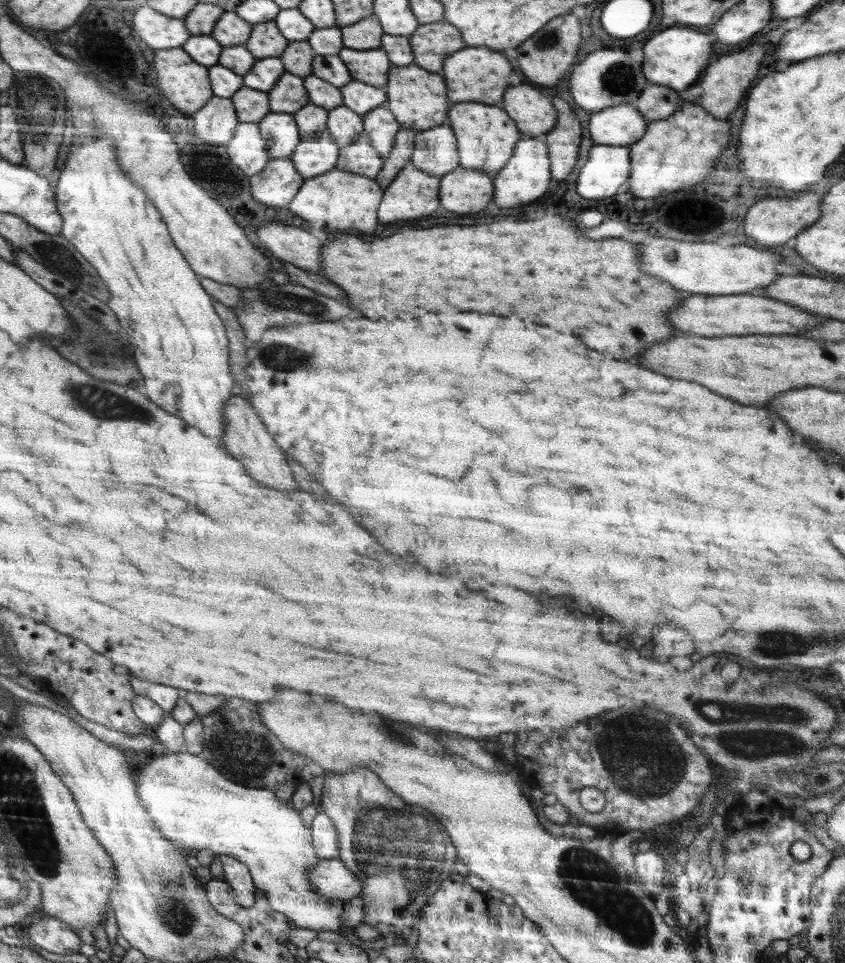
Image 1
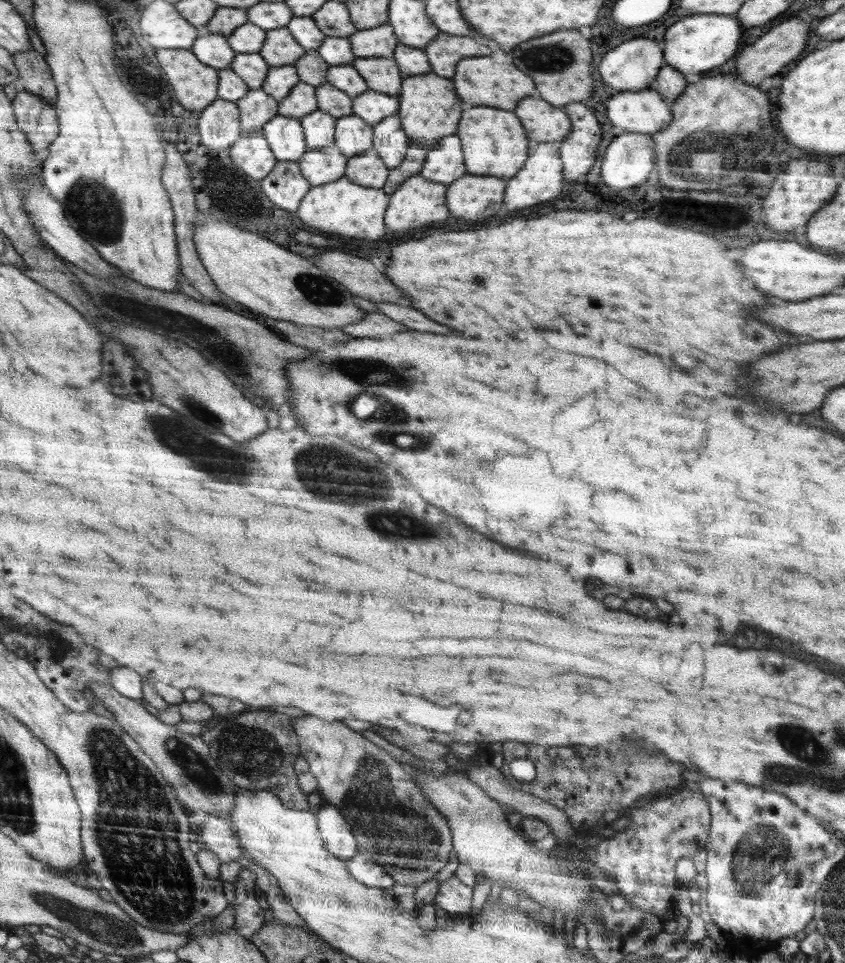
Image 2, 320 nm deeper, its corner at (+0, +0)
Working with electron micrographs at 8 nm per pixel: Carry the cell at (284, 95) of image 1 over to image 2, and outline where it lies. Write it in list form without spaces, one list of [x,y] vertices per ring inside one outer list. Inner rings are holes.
[[[299,81],[279,102],[279,114],[297,119],[314,112],[317,109],[316,87]]]

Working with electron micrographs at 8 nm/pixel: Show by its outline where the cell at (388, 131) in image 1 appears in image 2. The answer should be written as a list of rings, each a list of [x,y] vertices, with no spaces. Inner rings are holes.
[[[397,114],[373,126],[373,148],[389,169],[400,166],[409,146],[410,138]]]

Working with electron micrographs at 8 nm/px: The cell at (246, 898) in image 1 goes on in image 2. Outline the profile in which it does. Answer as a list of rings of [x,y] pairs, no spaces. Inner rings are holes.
[[[209,815],[201,824],[200,837],[205,848],[214,852],[222,863],[242,858],[239,841],[225,818]]]

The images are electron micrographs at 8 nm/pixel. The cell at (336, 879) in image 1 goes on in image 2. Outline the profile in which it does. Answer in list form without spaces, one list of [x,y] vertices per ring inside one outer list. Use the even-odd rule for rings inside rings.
[[[358,853],[347,859],[347,869],[356,880],[369,887],[391,889],[395,880],[376,861],[364,853]]]

